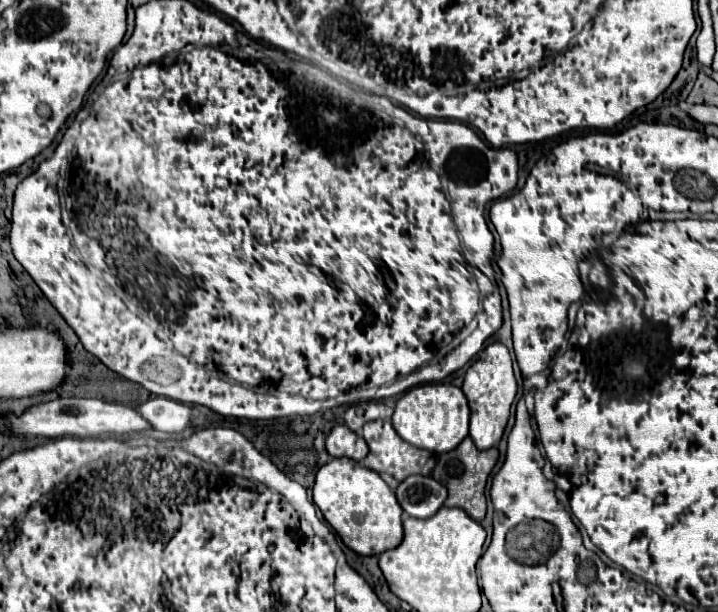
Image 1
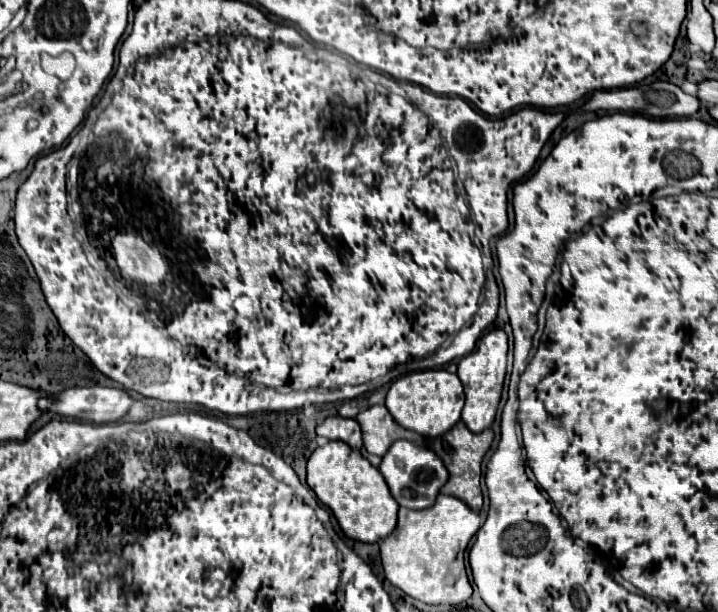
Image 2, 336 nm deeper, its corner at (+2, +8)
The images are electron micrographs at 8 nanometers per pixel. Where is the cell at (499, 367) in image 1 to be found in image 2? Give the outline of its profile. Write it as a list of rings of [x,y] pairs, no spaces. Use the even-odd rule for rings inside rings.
[[[491,330],[487,332],[475,346],[473,352],[461,358],[457,376],[463,382],[465,388],[465,408],[461,414],[461,420],[467,424],[471,432],[481,432],[491,428],[499,400],[501,400],[501,390],[503,390],[503,380],[505,380],[505,370],[507,370],[507,334],[503,330]]]

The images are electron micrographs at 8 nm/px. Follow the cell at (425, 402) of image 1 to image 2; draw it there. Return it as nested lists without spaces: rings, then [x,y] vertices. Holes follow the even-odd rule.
[[[423,370],[405,374],[399,380],[395,380],[387,392],[385,406],[397,424],[429,440],[449,432],[459,422],[463,402],[465,394],[457,374],[451,374],[447,370]]]

